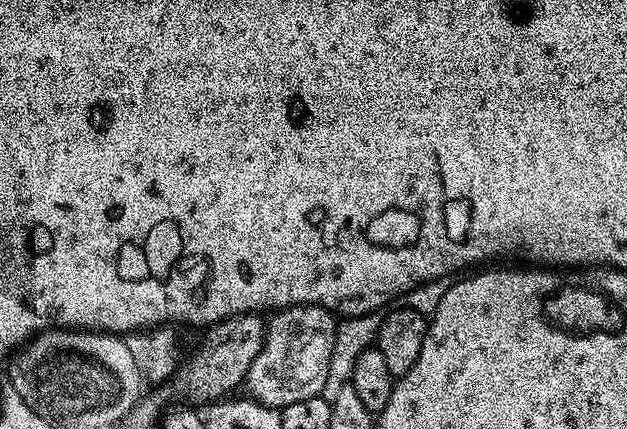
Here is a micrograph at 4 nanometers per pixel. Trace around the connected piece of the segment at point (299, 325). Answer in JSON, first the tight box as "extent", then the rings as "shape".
{"extent":[244,306,339,408],"shape":[[[288,306],[271,318],[274,319],[269,319],[260,356],[252,360],[252,368],[246,373],[244,386],[250,389],[249,397],[275,408],[319,397],[332,361],[339,319],[333,310],[322,306]]]}

